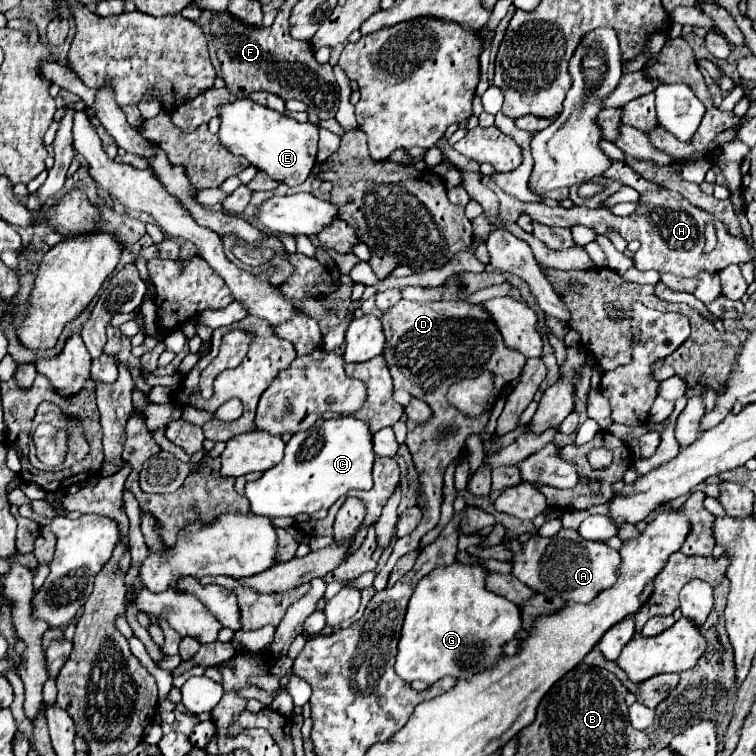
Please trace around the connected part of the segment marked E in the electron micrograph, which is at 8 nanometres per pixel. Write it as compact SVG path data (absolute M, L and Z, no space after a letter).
M237 98L229 104L223 104L217 108L217 112L221 120L219 140L225 144L225 148L229 148L233 154L245 156L251 166L265 170L271 178L289 186L299 186L307 180L317 156L319 126L287 118L249 98Z

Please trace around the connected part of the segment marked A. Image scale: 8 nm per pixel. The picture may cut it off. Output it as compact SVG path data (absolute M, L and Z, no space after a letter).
M563 528L553 538L535 536L523 544L521 552L513 556L513 576L539 594L561 596L563 600L589 602L605 588L617 582L621 556L605 542L581 540L581 534L573 528Z

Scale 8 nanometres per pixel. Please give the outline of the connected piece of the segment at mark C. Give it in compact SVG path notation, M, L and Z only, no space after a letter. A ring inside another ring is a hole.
M353 416L319 422L319 426L293 434L285 446L285 458L263 472L259 480L245 484L245 498L253 514L269 518L295 518L301 512L313 514L321 508L331 508L335 500L345 496L351 488L369 490L373 486L371 466L375 452L367 424Z

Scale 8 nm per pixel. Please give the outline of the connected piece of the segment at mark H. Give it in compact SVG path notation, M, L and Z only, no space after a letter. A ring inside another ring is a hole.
M493 186L497 198L499 198L499 218L505 224L513 224L517 220L517 216L521 212L527 212L531 216L531 220L537 220L541 224L547 226L565 226L569 228L571 224L583 224L589 227L597 234L605 234L607 230L615 230L619 232L625 240L639 240L641 248L635 254L635 266L639 270L657 270L657 272L669 272L669 274L677 274L681 278L693 278L697 276L697 272L719 272L723 268L727 268L729 264L741 264L741 262L749 262L751 256L747 252L745 240L735 238L727 232L727 228L723 226L723 222L713 220L705 210L691 206L679 192L673 190L659 190L659 192L647 192L641 194L639 202L641 208L631 214L631 216L619 217L606 208L589 209L589 208L551 208L547 204L525 204L519 202L517 198L505 194L503 190L499 190L497 186ZM712 222L715 226L717 244L714 250L705 254L703 246L705 246L705 224Z

